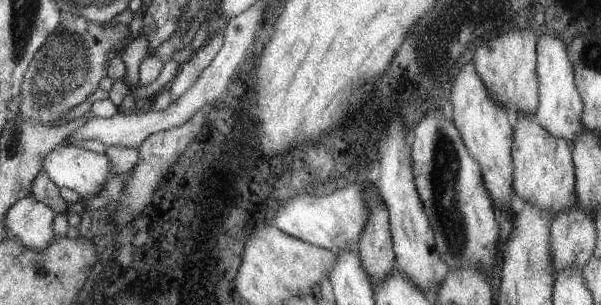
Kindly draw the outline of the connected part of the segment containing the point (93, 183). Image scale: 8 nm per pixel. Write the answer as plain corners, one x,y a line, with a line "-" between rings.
59,145
47,157
42,159
42,169
49,176
49,180
57,187
66,187
77,192
80,197
89,199
103,191
103,186
110,176
110,164
106,153
99,154
88,151
81,146

